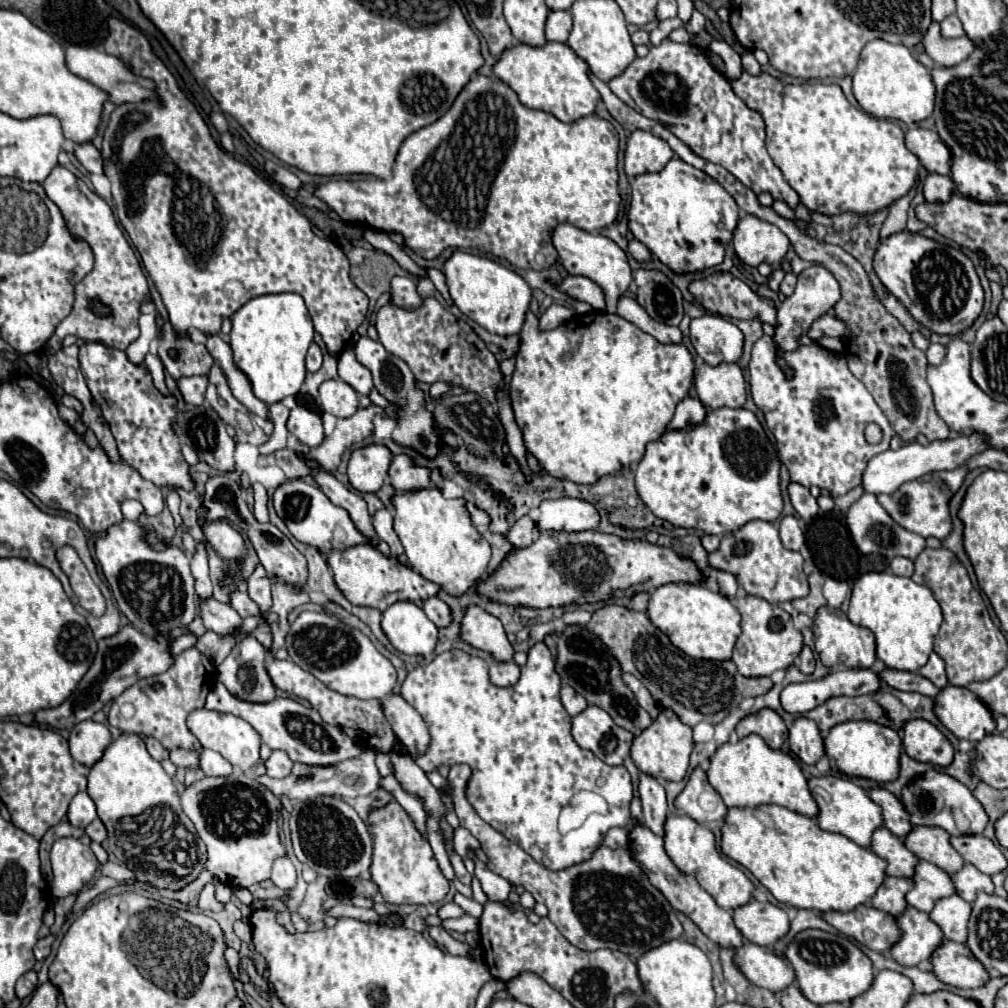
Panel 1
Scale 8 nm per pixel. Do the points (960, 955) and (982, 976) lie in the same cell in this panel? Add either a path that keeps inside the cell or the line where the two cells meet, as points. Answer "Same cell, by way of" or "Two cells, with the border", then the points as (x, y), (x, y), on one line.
Same cell, by way of (969, 964)

